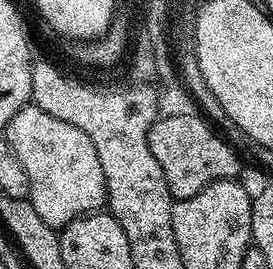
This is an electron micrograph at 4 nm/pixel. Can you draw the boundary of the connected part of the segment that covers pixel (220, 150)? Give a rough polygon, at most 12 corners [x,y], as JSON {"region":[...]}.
{"region":[[202,116],[155,127],[151,146],[175,201],[240,176]]}

